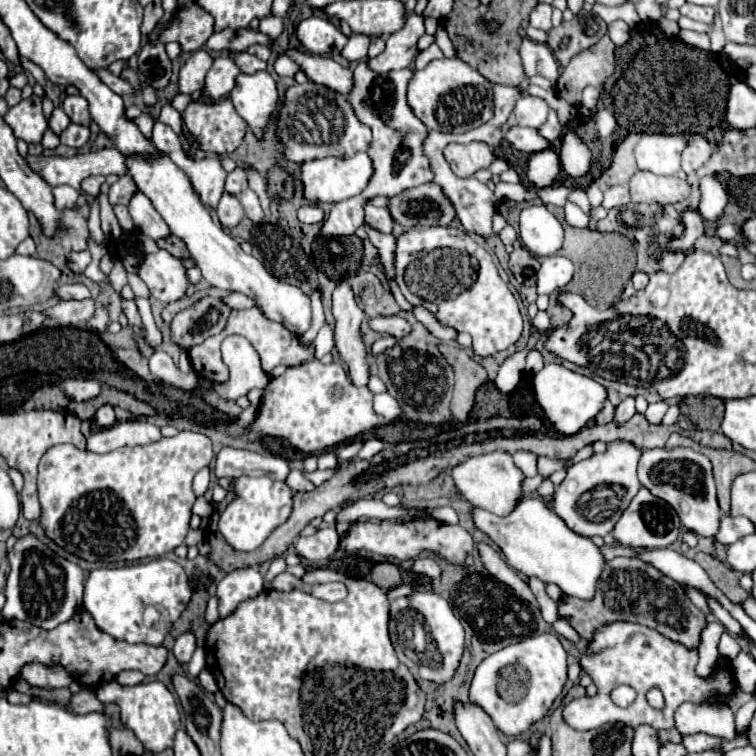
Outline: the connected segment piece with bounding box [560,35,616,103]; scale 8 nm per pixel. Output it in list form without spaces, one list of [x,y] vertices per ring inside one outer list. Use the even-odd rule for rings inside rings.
[[[604,35],[598,43],[578,53],[562,71],[560,83],[564,83],[562,93],[566,95],[566,101],[572,103],[572,93],[580,93],[588,85],[600,87],[616,67],[616,45],[610,41],[608,35]]]

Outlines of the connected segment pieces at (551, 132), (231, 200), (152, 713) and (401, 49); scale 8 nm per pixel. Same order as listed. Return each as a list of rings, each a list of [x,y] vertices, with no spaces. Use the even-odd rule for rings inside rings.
[[[552,113],[552,115],[548,117],[548,123],[546,123],[544,127],[540,127],[538,131],[540,131],[540,133],[542,133],[542,135],[548,139],[548,141],[554,141],[554,139],[556,139],[556,137],[562,133],[562,125],[558,123],[556,115]]]
[[[224,193],[224,195],[222,195],[216,213],[218,213],[220,223],[226,225],[226,227],[238,225],[240,219],[244,217],[244,209],[242,209],[238,197],[236,197],[236,195],[230,195],[230,193]]]
[[[110,681],[108,685],[102,685],[96,691],[96,695],[100,701],[104,699],[104,703],[116,703],[120,707],[122,725],[128,727],[130,731],[134,731],[134,735],[146,749],[160,753],[160,751],[172,747],[172,737],[180,727],[180,713],[178,713],[174,695],[168,691],[168,687],[164,683],[152,681],[152,683],[140,683],[134,687],[126,687],[116,681]]]
[[[412,13],[408,17],[408,25],[404,25],[404,29],[392,33],[386,39],[384,53],[380,53],[374,59],[368,59],[368,67],[372,67],[378,73],[408,67],[418,55],[416,43],[422,35],[424,35],[424,19],[422,15]]]

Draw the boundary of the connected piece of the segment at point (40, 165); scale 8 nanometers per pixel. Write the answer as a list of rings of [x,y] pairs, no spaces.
[[[116,147],[80,153],[76,157],[26,157],[28,165],[48,185],[70,185],[80,187],[80,181],[90,175],[126,175],[126,155]]]

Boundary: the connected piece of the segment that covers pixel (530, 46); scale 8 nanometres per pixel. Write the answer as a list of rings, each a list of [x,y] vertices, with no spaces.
[[[524,37],[522,47],[520,47],[520,57],[522,57],[524,73],[528,77],[542,75],[552,81],[558,79],[558,65],[556,65],[552,49],[546,43],[536,43],[536,41]]]

